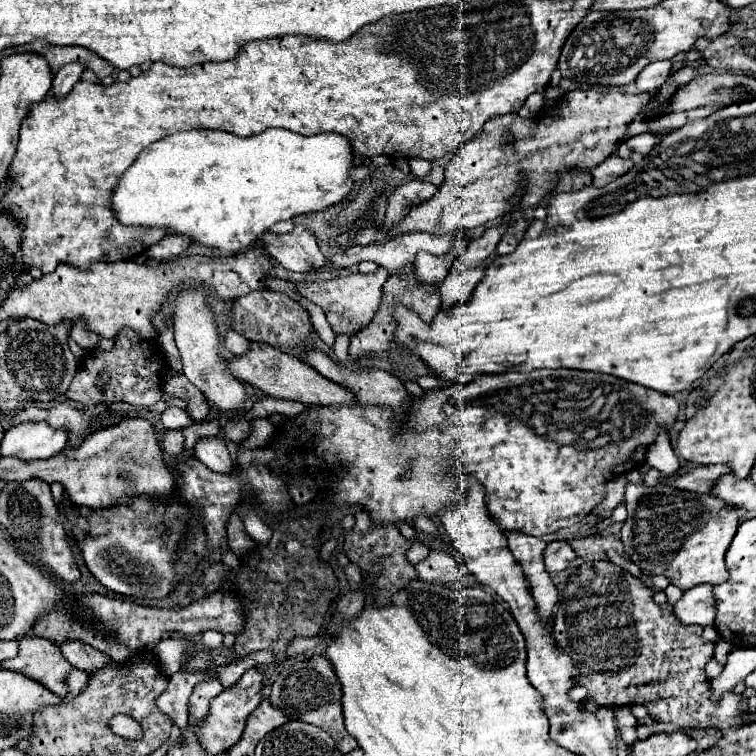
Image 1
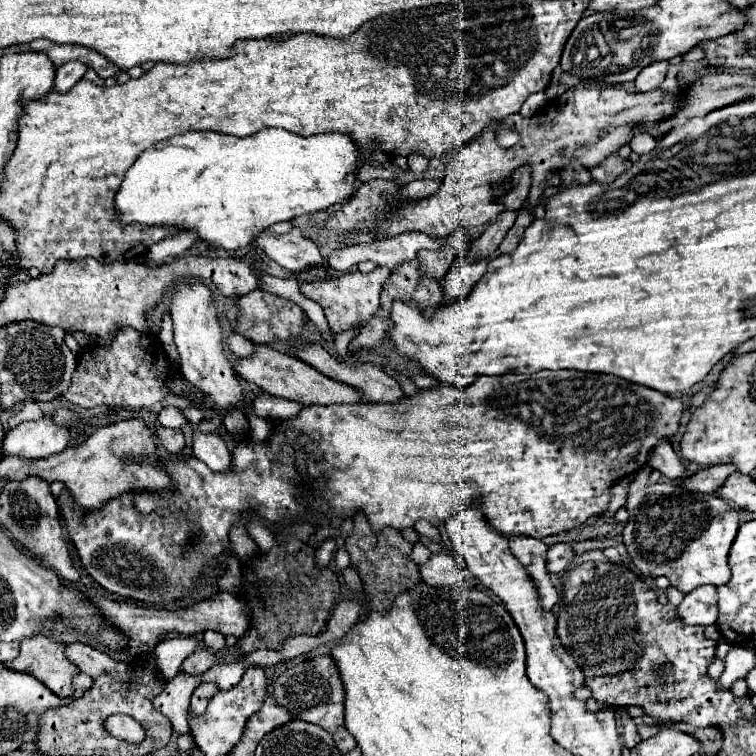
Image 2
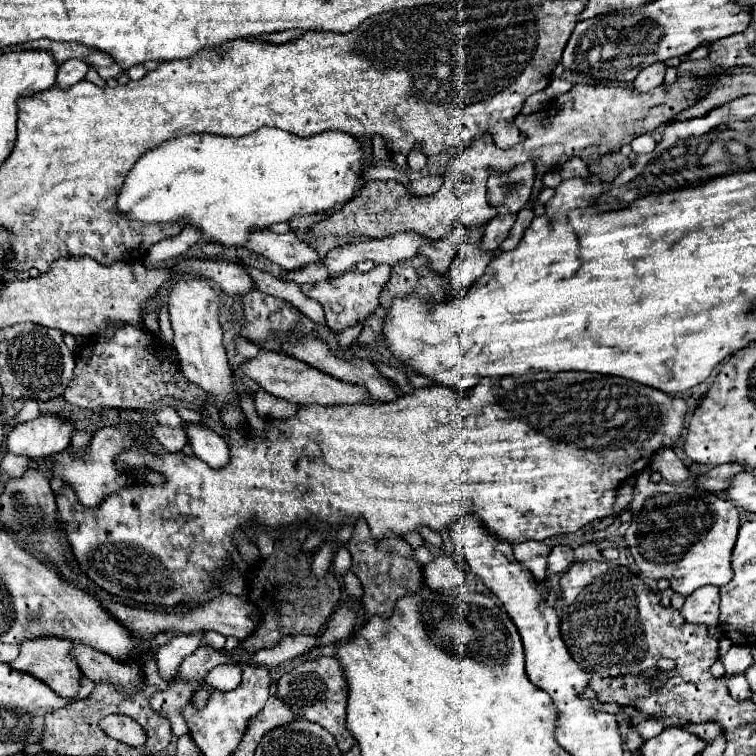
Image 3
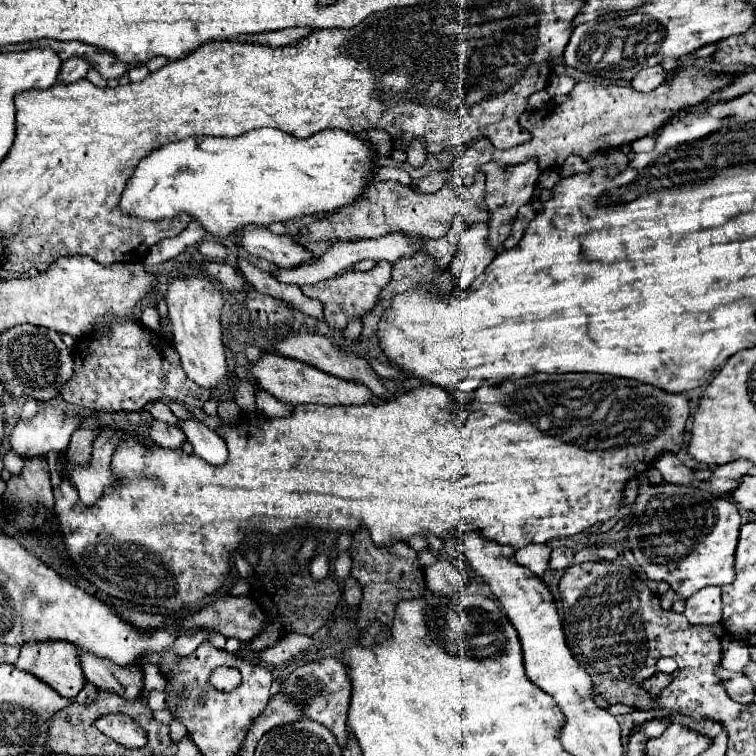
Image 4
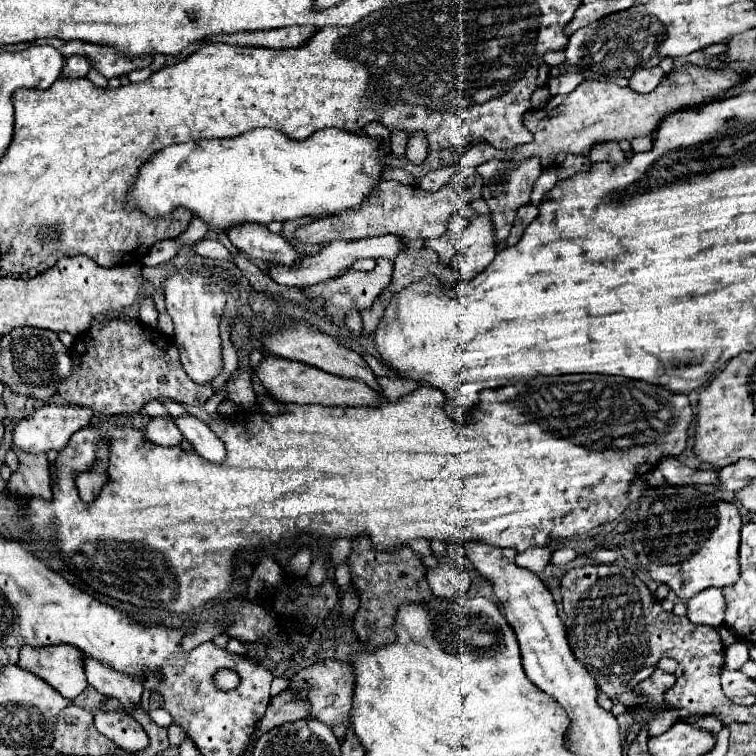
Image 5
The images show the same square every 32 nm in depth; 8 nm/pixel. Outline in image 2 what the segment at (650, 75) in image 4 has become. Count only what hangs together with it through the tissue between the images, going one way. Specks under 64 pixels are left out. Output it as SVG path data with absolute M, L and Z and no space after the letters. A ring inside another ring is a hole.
M656 62L656 64L650 64L646 66L634 80L634 86L638 92L648 92L648 90L656 90L662 82L664 82L664 76L666 76L666 70L668 70L668 62Z

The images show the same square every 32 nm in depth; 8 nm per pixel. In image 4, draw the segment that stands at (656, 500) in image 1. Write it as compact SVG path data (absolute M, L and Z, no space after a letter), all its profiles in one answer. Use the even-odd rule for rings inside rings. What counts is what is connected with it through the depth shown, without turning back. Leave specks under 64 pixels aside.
M642 478L640 494L634 508L634 520L628 530L630 548L634 552L634 558L638 566L648 574L650 580L664 580L670 584L670 588L682 598L688 600L688 596L696 594L704 586L726 586L732 584L736 578L734 568L734 554L740 534L740 514L734 502L724 498L714 498L710 492L702 492L700 488L692 484L648 484L646 478Z

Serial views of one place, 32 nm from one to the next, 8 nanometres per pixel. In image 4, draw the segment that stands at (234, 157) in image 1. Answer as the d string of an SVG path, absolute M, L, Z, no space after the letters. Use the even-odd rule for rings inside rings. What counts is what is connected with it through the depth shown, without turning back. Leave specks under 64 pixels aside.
M258 128L238 138L186 138L166 144L140 160L124 194L122 210L144 220L174 218L178 212L190 214L216 238L232 240L244 224L286 222L308 214L328 214L354 204L368 188L376 170L376 152L368 140L344 130L322 130L310 138L292 138L282 130Z

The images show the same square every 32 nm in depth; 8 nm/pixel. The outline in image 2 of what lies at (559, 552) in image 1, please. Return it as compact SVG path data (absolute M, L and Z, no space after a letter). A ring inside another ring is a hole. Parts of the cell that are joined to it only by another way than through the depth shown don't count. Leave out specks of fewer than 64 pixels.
M554 544L548 550L548 564L546 564L546 568L548 568L550 574L560 574L560 572L568 570L572 560L574 560L572 546L568 546L568 544Z

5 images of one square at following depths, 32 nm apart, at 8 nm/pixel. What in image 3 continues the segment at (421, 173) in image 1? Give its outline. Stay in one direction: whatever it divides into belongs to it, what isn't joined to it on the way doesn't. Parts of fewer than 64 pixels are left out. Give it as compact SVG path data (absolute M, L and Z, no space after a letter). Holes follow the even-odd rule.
M416 146L416 148L408 154L408 166L410 166L412 170L422 170L422 168L426 166L426 156L422 154L420 146Z

